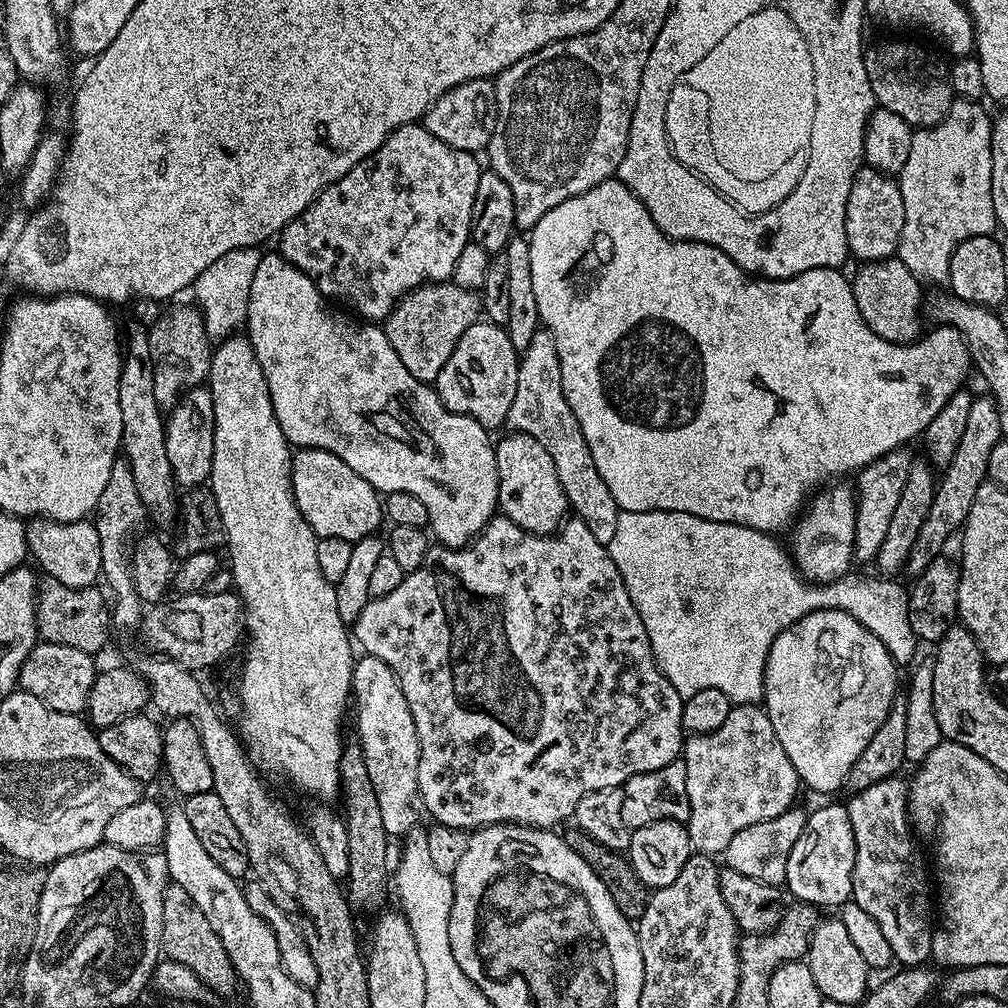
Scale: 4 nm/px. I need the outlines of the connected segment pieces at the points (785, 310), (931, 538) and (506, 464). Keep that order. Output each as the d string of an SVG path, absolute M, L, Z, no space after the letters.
M619 178L602 182L574 198L566 198L566 202L554 206L554 210L546 210L546 214L542 214L540 221L531 228L527 241L530 246L530 278L534 282L534 299L538 301L540 323L552 335L556 343L560 373L562 374L562 390L566 394L566 402L570 402L570 410L574 410L574 418L578 418L578 426L582 426L582 438L586 438L586 446L590 446L590 458L594 458L594 466L598 466L598 474L602 474L602 482L606 482L606 490L610 490L610 494L614 497L614 502L619 506L621 512L645 512L646 510L685 512L714 522L726 522L727 524L753 528L759 532L780 534L776 532L782 531L788 523L789 527L799 517L806 501L821 486L843 477L840 476L843 472L859 473L861 468L866 467L870 462L874 462L882 454L907 445L909 443L907 440L912 440L915 436L917 439L926 430L926 426L930 426L934 414L938 414L938 410L942 410L942 406L946 406L946 402L955 392L961 391L963 384L960 383L967 378L968 368L970 372L968 343L957 328L933 327L934 330L928 337L925 335L923 338L917 338L910 344L886 342L886 338L878 338L878 334L874 334L874 330L870 330L870 326L866 326L862 314L858 314L858 302L854 302L849 277L847 275L844 277L843 271L834 268L815 268L814 270L806 270L806 274L798 274L794 278L786 278L785 280L757 278L743 272L728 255L722 254L721 248L693 240L672 240L652 220L644 203Z
M977 395L973 399L966 426L962 430L962 439L958 442L958 450L954 450L954 458L950 458L939 477L934 502L930 502L930 514L926 514L926 522L922 522L918 542L914 542L914 548L910 550L910 558L906 565L909 577L915 578L922 570L926 570L926 566L930 566L930 562L945 551L944 543L955 532L957 535L963 529L970 514L970 506L974 506L974 494L978 494L978 486L982 486L988 480L990 453L994 446L998 446L1002 441L996 402L991 395L983 395Z
M509 431L507 435L494 444L498 505L502 506L502 515L530 534L551 536L560 531L562 521L569 515L570 505L560 488L560 479L552 467L550 454L538 443L538 438L530 438L530 434Z

